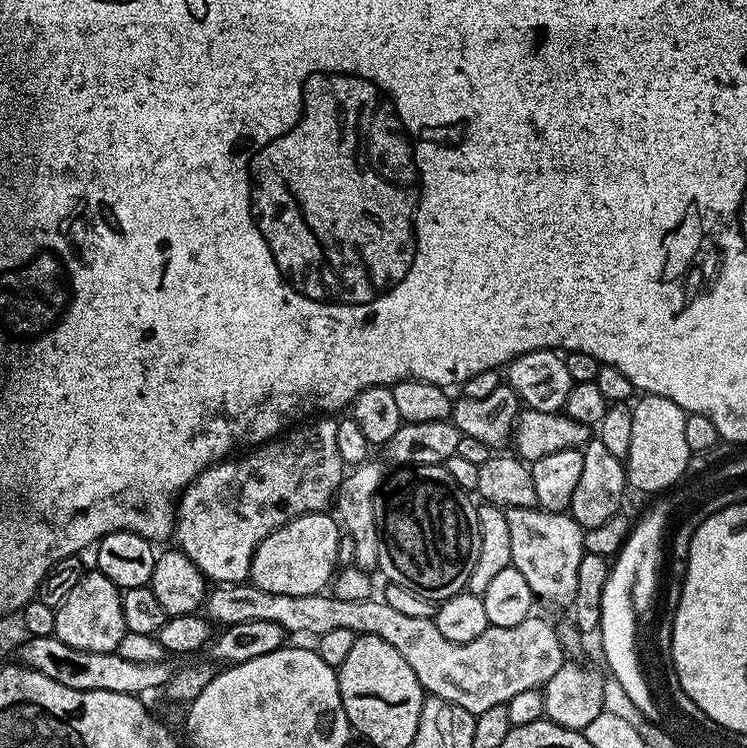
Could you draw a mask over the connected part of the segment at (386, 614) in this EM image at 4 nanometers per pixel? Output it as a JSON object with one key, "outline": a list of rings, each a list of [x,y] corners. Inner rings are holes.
{"outline":[[[251,582],[243,584],[230,584],[227,586],[216,586],[208,593],[206,601],[206,616],[213,625],[227,626],[230,624],[237,624],[238,622],[276,622],[278,626],[284,628],[285,633],[292,634],[292,632],[305,632],[311,638],[318,638],[322,634],[326,634],[329,630],[350,630],[361,636],[377,636],[386,642],[390,642],[390,646],[394,646],[394,650],[398,650],[398,654],[402,654],[402,658],[406,658],[406,663],[410,665],[410,670],[414,670],[414,674],[418,678],[418,682],[423,686],[425,693],[430,696],[437,696],[438,698],[446,698],[446,702],[454,702],[454,706],[462,706],[462,710],[471,712],[485,712],[494,706],[503,704],[505,706],[510,702],[510,698],[514,698],[514,694],[522,694],[531,688],[543,689],[544,684],[550,678],[554,678],[554,674],[558,674],[558,670],[566,663],[566,649],[560,642],[560,633],[555,627],[551,628],[546,621],[543,620],[539,614],[527,616],[522,622],[518,622],[518,626],[502,626],[501,628],[488,627],[478,638],[474,638],[474,642],[450,642],[450,638],[442,638],[442,633],[438,631],[435,619],[423,616],[422,618],[409,618],[406,614],[401,614],[400,611],[394,610],[394,606],[387,604],[382,598],[373,598],[371,600],[363,600],[362,602],[342,602],[342,598],[331,594],[321,594],[315,592],[314,594],[306,594],[305,596],[291,596],[290,594],[270,594],[266,590],[258,590]]]}

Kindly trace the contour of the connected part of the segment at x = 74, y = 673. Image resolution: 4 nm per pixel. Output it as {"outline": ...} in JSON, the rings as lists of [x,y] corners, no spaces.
{"outline":[[[54,634],[29,636],[19,645],[18,652],[18,660],[23,667],[46,674],[46,678],[54,678],[54,682],[70,686],[70,690],[114,690],[114,694],[143,697],[144,692],[152,692],[155,688],[167,689],[174,671],[167,659],[158,662],[130,662],[130,658],[122,658],[119,651],[94,654],[90,650],[74,650],[74,646],[66,646],[66,642]]]}

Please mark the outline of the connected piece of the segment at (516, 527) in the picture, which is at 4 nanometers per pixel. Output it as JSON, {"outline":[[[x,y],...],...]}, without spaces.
{"outline":[[[537,506],[534,508],[510,508],[506,511],[506,523],[510,525],[510,554],[512,555],[512,567],[524,575],[530,590],[536,596],[537,601],[545,600],[556,608],[571,609],[574,602],[574,594],[578,591],[578,565],[584,557],[584,533],[568,512],[546,512]]]}

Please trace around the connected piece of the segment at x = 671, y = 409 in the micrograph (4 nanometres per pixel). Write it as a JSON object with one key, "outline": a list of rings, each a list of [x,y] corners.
{"outline":[[[641,395],[631,405],[634,427],[630,434],[630,450],[623,461],[626,480],[640,492],[660,492],[680,480],[694,453],[686,446],[686,413],[670,398]]]}

